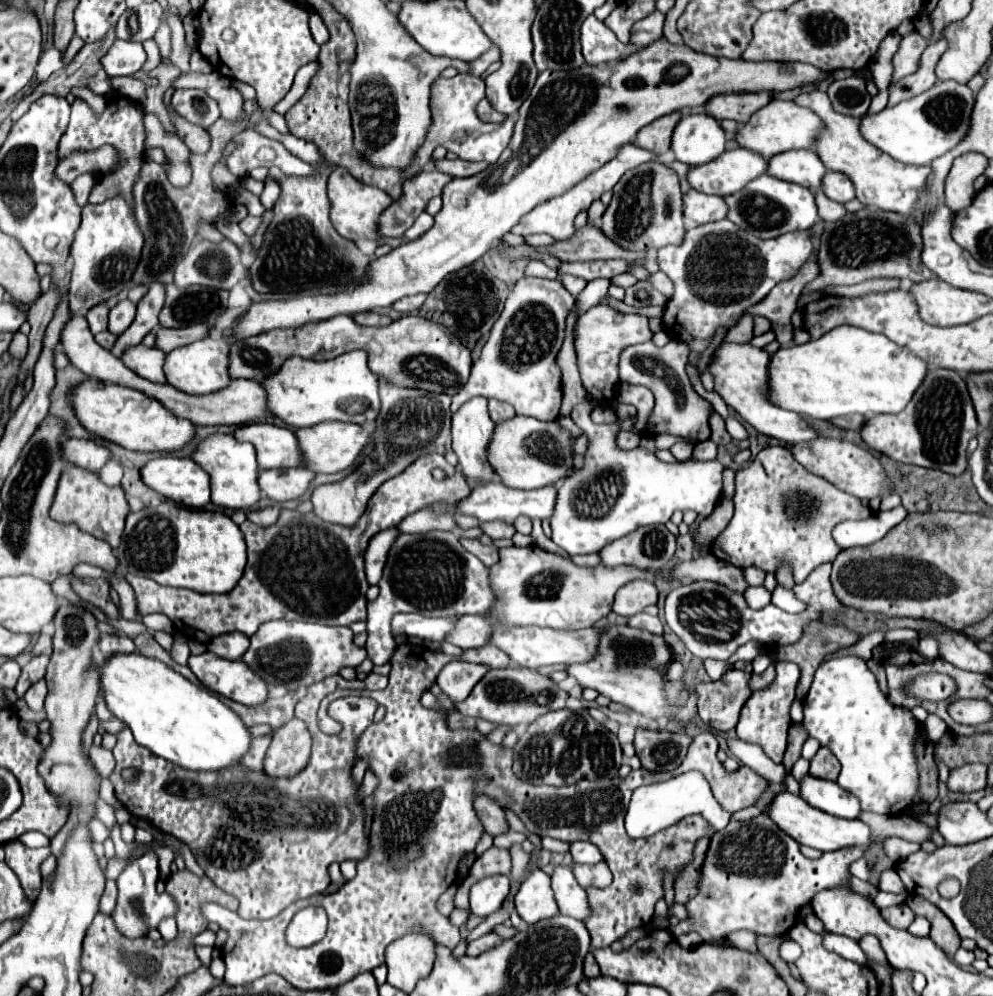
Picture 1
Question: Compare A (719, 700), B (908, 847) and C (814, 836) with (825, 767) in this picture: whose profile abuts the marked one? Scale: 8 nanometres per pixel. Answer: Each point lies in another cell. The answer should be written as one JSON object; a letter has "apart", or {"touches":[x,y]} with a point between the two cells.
{"A":"apart","B":"apart","C":"apart"}

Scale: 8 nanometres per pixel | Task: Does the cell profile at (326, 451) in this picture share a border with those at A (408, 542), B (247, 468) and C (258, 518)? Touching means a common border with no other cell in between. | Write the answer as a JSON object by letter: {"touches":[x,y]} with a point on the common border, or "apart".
{"A":"apart","B":"apart","C":"apart"}

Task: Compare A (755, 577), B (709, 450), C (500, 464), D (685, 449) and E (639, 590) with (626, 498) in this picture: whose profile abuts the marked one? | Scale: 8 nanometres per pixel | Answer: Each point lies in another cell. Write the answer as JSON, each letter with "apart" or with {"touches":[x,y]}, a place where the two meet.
{"A":"apart","B":{"touches":[703,459]},"C":{"touches":[568,475]},"D":{"touches":[683,460]},"E":"apart"}

